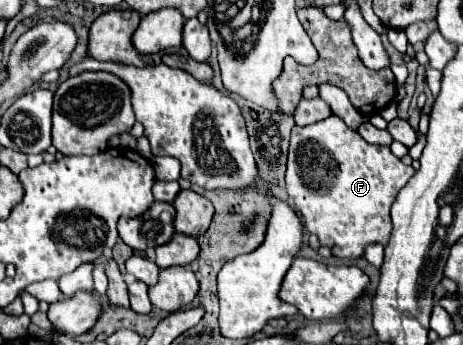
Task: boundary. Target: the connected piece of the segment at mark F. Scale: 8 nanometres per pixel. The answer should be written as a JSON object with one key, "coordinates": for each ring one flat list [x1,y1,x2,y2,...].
{"coordinates":[[330,116,310,126,294,126,288,152,286,170,286,190,300,212,308,232,316,234,320,244,330,248,336,258,354,260,362,258,370,244,388,244,390,238,390,206,394,204,398,192,406,186,406,180,414,176,414,168,402,164,390,150,390,146,368,144,356,130,350,130,338,116]]}

